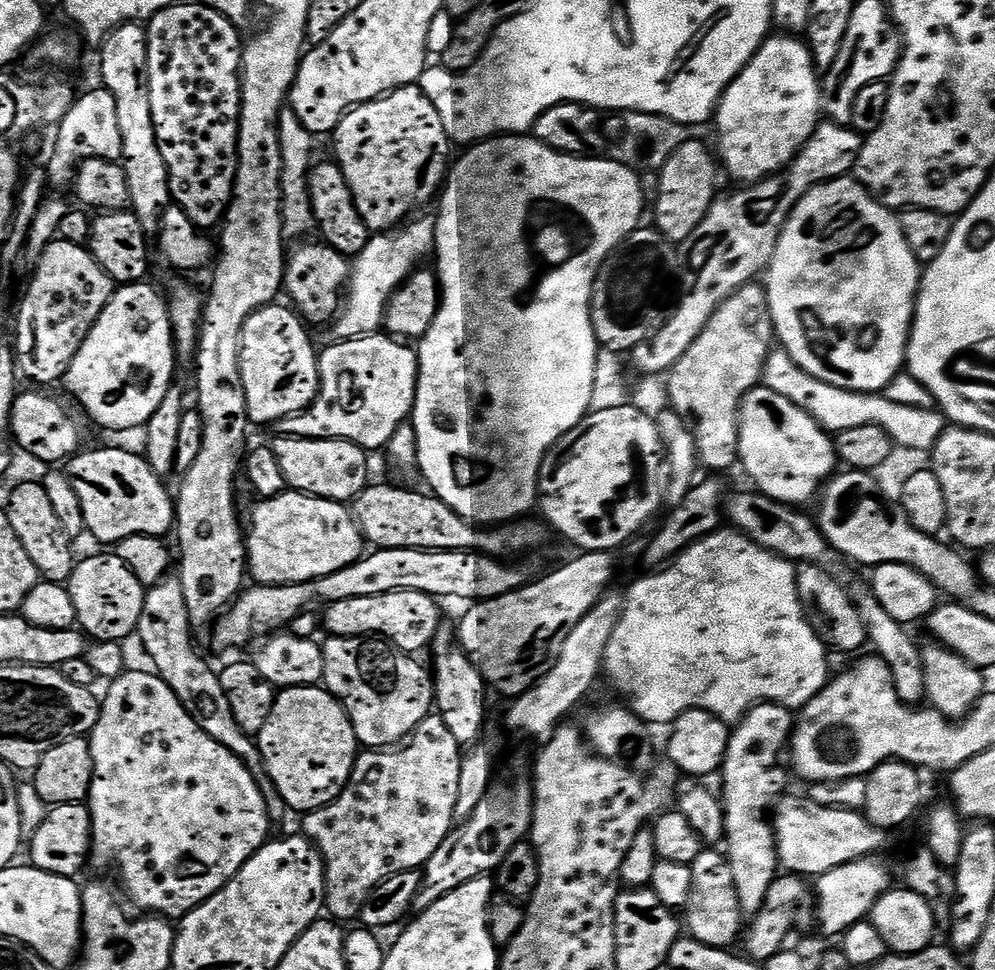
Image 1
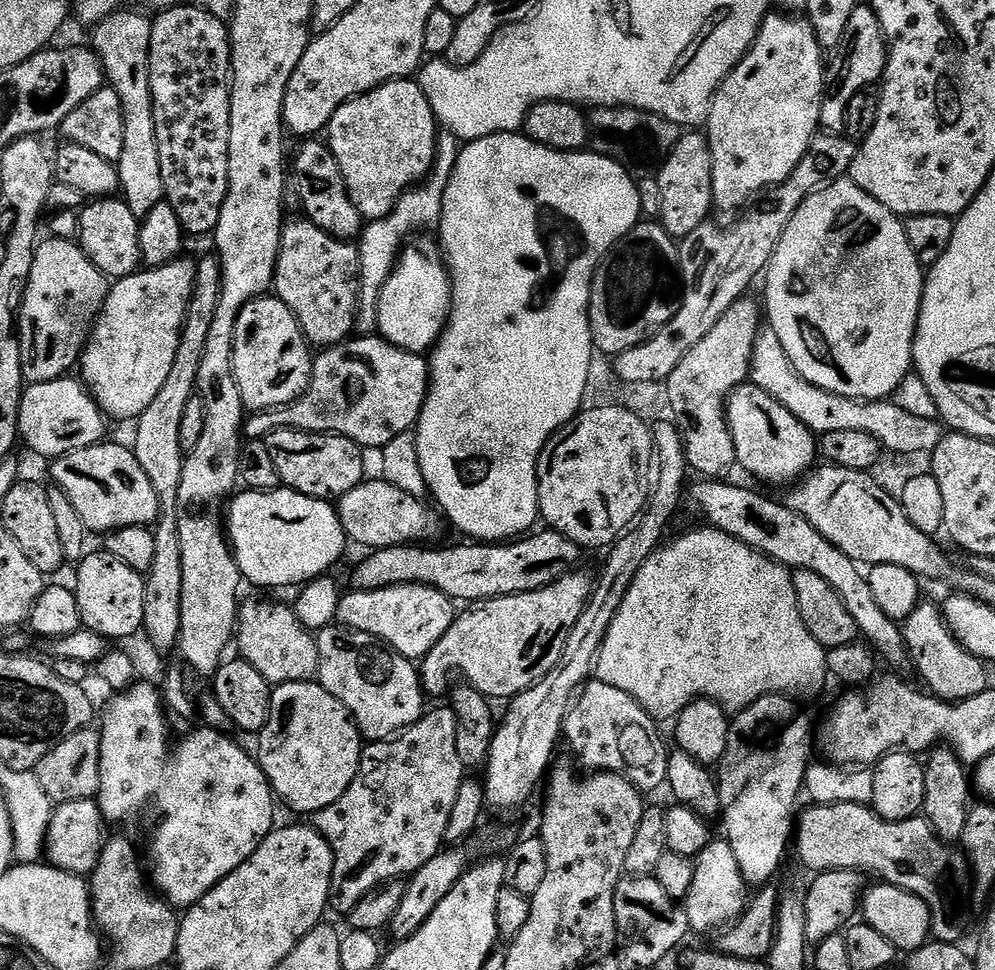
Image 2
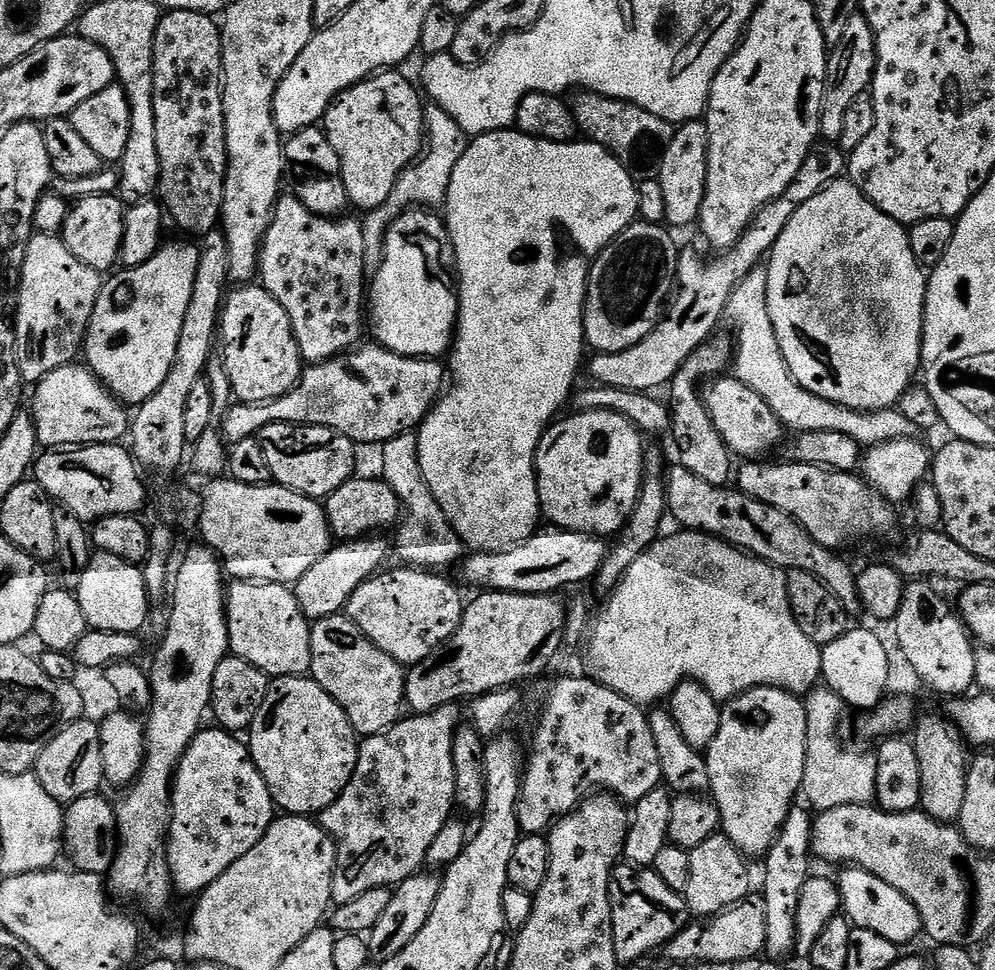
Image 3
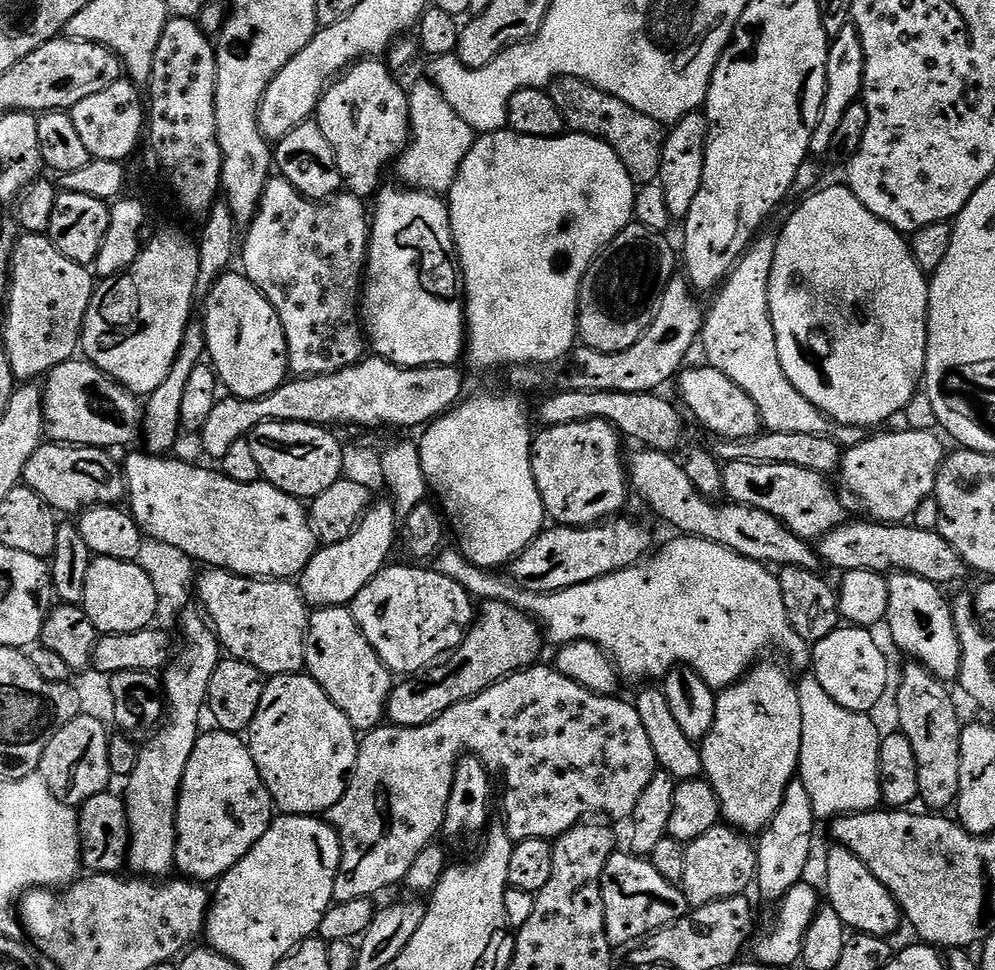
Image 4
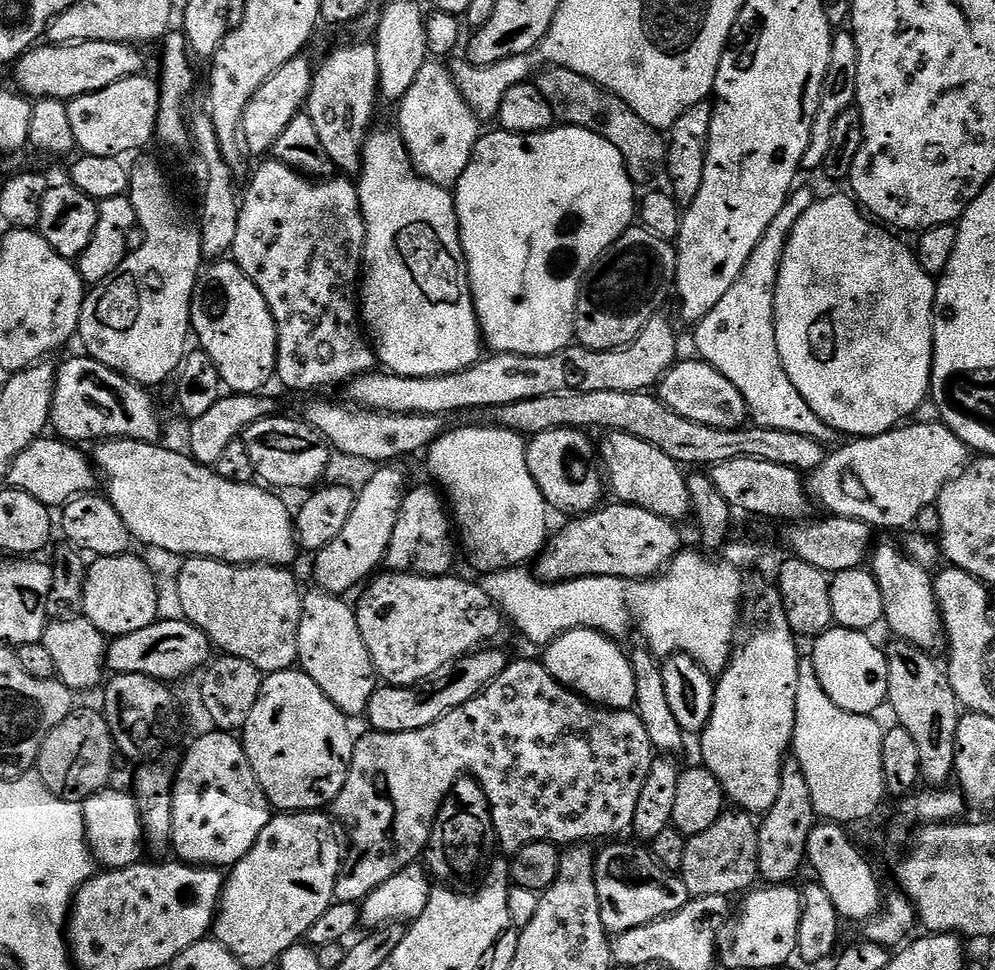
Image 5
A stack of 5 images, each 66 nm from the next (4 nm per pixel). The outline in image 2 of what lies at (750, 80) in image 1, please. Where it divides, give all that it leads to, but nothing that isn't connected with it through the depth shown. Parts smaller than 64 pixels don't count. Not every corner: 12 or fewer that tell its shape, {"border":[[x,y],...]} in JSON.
{"border":[[769,11],[706,135],[717,213],[786,182],[820,128],[826,56]]}

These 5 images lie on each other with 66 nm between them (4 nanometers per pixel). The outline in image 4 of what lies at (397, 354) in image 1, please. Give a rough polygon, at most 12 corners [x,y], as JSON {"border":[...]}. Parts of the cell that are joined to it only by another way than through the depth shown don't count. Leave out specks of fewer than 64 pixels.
{"border":[[365,358],[217,400],[218,462],[271,420],[420,430],[465,395],[459,367]]}

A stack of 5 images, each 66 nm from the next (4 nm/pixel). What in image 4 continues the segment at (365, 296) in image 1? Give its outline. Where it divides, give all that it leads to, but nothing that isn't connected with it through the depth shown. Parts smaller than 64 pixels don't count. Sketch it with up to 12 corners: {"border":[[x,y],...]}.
{"border":[[427,78],[395,161],[415,191],[447,194],[478,138]]}

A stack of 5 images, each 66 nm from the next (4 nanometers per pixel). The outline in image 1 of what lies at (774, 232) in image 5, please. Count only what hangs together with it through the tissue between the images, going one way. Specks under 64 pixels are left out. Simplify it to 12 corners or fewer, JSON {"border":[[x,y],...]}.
{"border":[[769,354],[763,387],[832,434],[878,426],[931,453],[946,417],[888,394],[851,392]]}

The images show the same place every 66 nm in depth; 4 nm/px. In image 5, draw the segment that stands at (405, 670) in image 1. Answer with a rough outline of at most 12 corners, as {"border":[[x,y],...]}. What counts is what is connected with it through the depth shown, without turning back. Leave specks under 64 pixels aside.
{"border":[[303,593],[299,671],[349,718],[378,673],[355,607]]}

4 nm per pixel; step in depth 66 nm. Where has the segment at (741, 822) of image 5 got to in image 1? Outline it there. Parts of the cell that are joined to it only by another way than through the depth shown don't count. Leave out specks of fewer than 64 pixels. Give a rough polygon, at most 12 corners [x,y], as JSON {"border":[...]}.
{"border":[[705,847],[691,864],[686,932],[731,949],[746,917],[728,857]]}

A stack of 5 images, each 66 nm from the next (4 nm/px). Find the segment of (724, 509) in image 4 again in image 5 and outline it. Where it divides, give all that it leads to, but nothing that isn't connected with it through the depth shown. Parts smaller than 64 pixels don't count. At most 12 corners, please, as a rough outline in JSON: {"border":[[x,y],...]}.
{"border":[[608,432],[598,448],[621,504],[680,522],[686,472],[658,446]]}

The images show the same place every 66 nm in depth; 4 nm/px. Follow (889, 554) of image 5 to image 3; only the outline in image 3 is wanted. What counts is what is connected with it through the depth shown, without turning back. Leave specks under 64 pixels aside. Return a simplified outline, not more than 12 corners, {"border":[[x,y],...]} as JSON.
{"border":[[928,582],[905,587],[899,645],[925,689],[971,693],[978,648]]}

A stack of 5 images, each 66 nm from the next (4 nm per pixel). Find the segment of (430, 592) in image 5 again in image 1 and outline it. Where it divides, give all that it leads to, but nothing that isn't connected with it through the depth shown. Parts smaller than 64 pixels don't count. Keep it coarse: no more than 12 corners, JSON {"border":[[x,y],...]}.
{"border":[[425,592],[327,605],[328,636],[383,638],[420,654],[442,617]]}

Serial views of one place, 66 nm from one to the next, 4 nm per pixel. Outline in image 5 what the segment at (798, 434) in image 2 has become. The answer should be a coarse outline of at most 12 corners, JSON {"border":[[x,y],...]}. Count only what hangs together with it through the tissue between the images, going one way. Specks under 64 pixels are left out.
{"border":[[699,358],[660,379],[670,410],[699,424],[738,428],[738,386]]}

